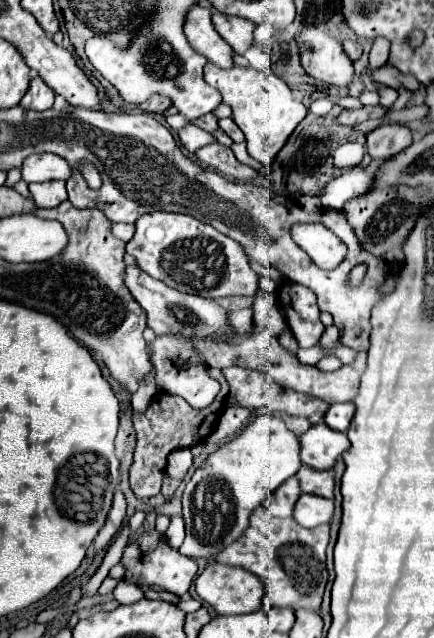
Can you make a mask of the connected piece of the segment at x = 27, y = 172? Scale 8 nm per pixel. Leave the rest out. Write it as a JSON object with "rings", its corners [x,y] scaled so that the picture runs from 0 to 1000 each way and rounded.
{"rings":[[[74,241],[51,257],[51,282],[60,288],[74,285],[111,285],[111,282],[157,282],[166,263],[157,254],[129,241]]]}

